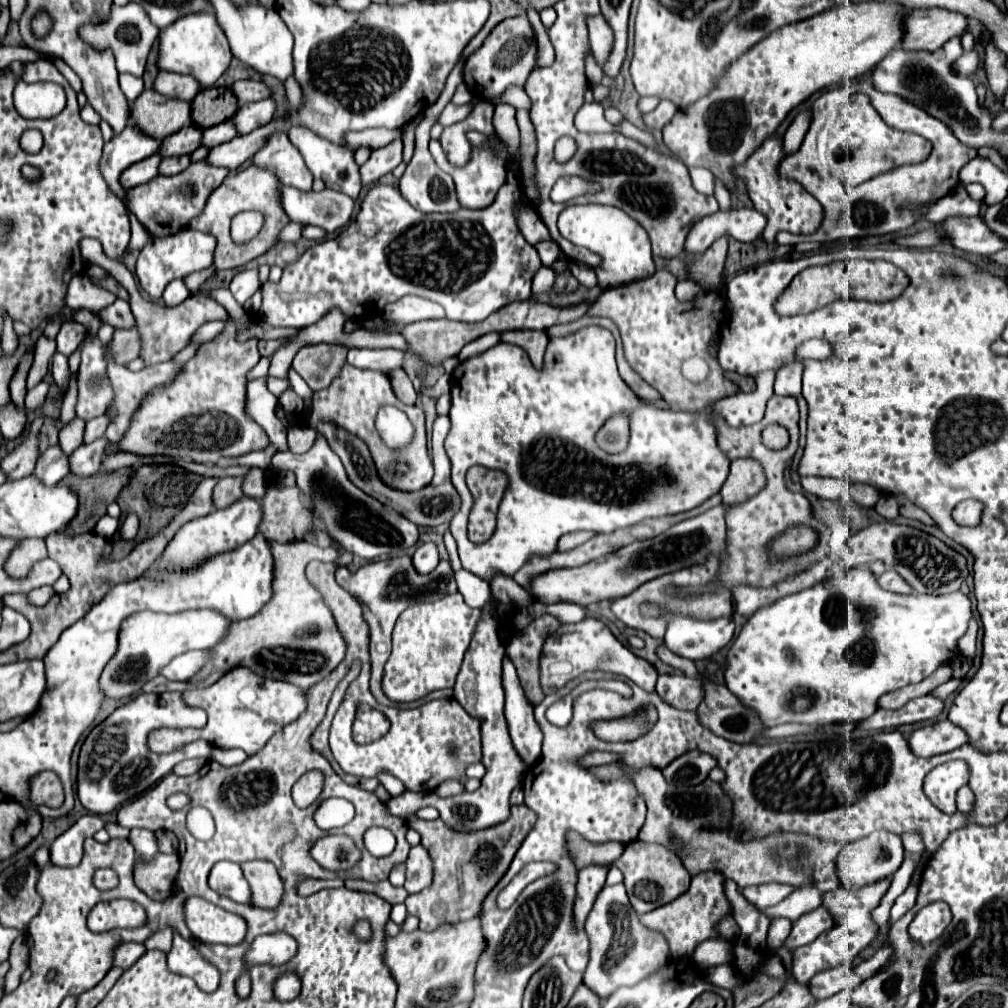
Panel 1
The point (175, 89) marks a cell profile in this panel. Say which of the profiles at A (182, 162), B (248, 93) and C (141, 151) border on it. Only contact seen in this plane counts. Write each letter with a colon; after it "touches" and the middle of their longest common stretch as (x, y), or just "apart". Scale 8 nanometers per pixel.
A: apart
B: apart
C: apart

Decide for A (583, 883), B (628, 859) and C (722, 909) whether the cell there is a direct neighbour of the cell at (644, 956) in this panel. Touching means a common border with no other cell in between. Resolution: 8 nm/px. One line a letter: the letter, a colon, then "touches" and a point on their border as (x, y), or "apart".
A: touches (592, 906)
B: touches (629, 899)
C: touches (656, 931)

